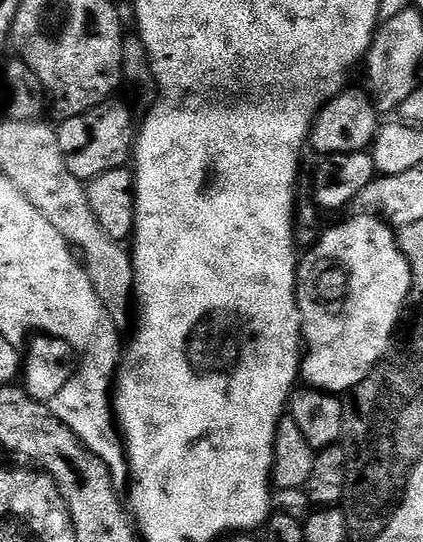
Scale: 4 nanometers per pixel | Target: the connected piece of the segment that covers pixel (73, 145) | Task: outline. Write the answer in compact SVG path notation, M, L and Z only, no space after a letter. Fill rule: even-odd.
M110 98L105 103L97 104L91 110L87 110L78 116L64 117L56 125L59 150L63 150L63 162L67 162L67 170L71 170L71 174L75 174L75 178L79 178L82 182L93 180L107 170L126 167L134 155L135 124L133 128L133 116L129 113L128 106L117 99Z

